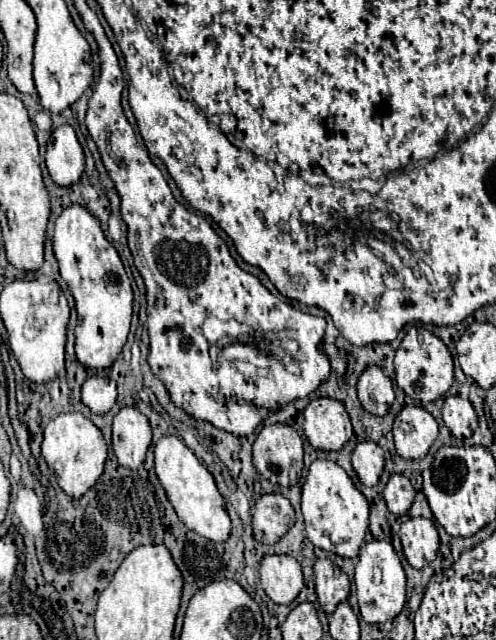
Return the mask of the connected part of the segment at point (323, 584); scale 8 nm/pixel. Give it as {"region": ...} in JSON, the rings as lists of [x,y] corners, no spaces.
{"region":[[[317,559],[313,565],[315,591],[321,609],[329,615],[349,597],[349,577],[329,559]]]}

